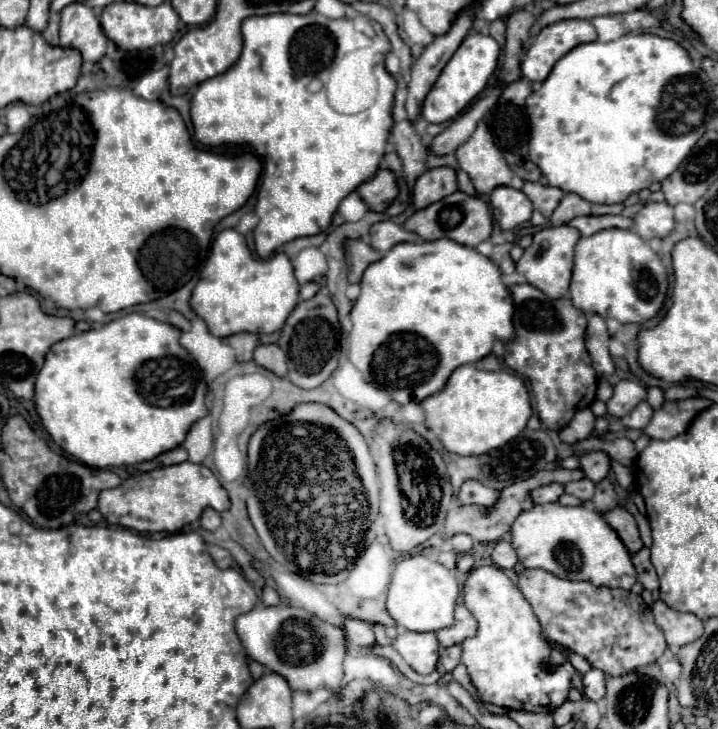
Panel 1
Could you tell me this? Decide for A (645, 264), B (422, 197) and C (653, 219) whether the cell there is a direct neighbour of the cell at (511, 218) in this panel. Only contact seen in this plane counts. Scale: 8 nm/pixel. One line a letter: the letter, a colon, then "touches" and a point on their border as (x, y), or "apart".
A: apart
B: apart
C: apart

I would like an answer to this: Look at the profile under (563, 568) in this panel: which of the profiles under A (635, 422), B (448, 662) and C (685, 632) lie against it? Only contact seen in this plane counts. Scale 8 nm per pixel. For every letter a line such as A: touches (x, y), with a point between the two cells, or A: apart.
A: apart
B: apart
C: apart

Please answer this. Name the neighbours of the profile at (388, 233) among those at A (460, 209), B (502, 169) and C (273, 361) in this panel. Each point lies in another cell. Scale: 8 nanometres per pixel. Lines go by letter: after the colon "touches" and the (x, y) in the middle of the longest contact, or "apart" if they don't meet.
A: touches (411, 231)
B: apart
C: apart

